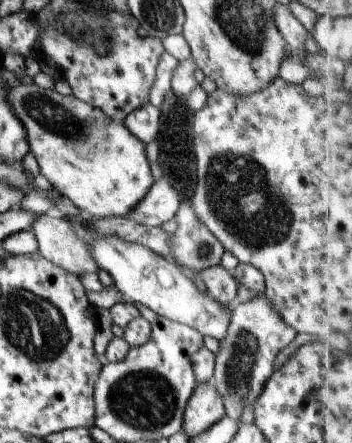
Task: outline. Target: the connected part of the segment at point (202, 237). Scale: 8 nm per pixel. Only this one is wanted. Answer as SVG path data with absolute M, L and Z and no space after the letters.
M189 202L180 203L176 211L178 229L172 235L170 258L182 268L204 270L220 265L224 247L216 237L196 218Z

